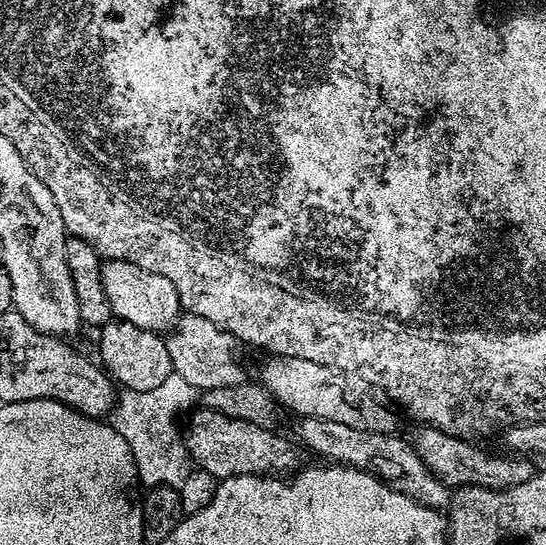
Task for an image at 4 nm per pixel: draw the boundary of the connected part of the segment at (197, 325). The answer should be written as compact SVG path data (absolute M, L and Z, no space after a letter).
M181 315L174 327L167 333L166 343L170 350L172 371L182 374L186 384L198 392L222 389L245 383L244 368L240 365L240 352L236 337L222 332L214 322L201 316Z

